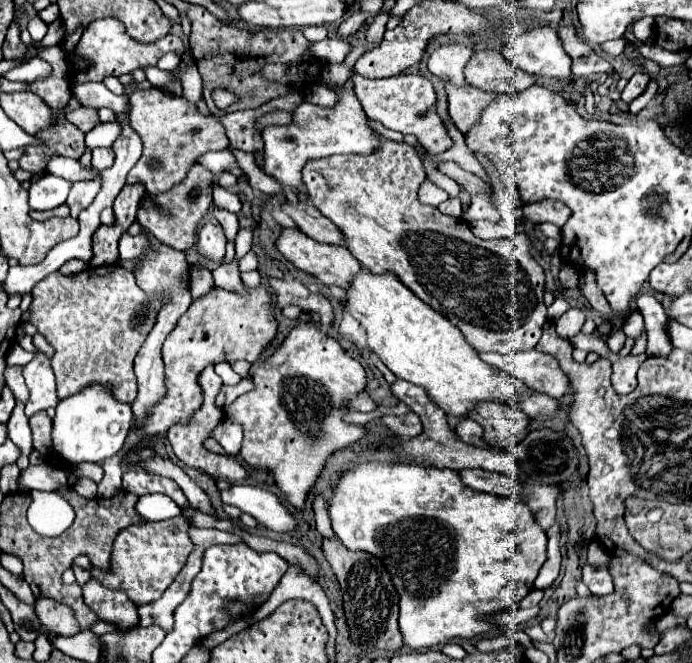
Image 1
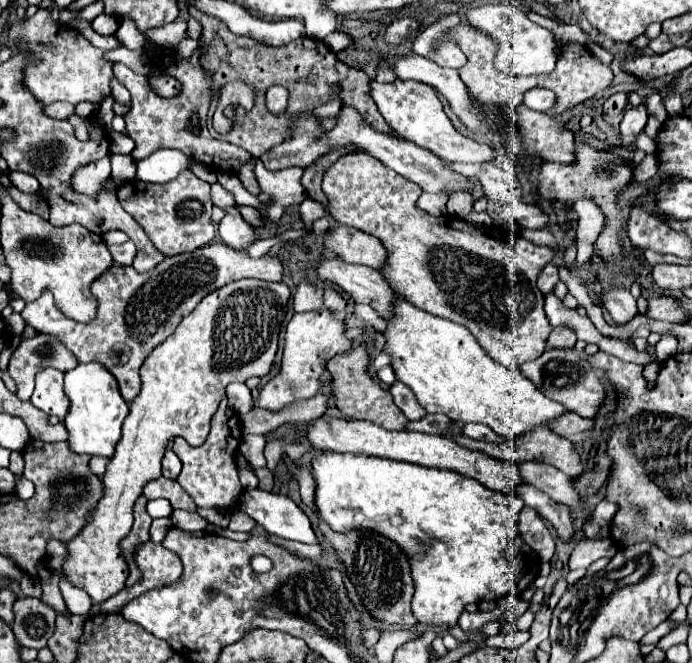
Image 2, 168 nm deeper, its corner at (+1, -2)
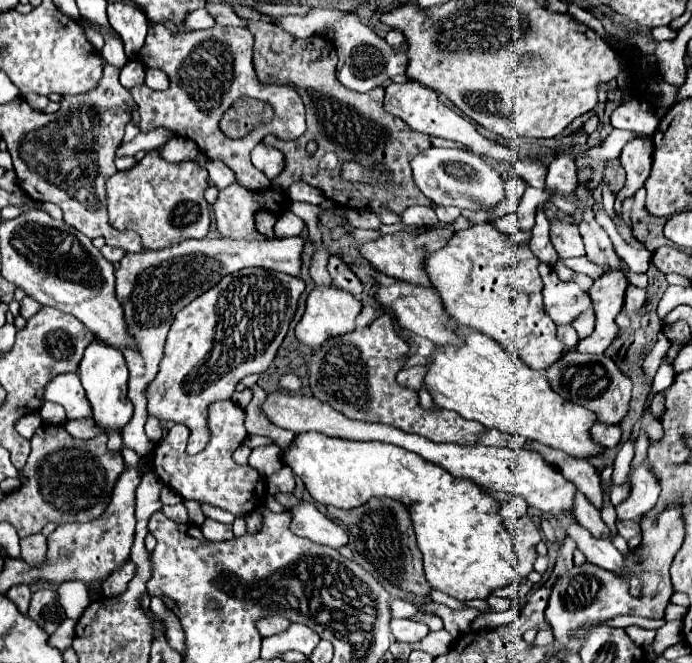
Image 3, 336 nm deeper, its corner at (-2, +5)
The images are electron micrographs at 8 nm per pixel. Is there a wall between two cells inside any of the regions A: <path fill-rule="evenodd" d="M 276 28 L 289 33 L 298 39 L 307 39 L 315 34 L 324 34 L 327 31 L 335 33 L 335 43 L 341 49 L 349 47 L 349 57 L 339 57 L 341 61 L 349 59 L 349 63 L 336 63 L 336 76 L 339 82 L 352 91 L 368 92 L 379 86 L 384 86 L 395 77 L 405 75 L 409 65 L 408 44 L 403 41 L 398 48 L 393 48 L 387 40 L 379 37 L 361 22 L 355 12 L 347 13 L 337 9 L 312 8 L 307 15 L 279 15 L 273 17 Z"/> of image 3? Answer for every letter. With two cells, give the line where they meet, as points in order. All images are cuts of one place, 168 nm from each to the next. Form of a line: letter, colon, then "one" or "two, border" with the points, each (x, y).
A: one

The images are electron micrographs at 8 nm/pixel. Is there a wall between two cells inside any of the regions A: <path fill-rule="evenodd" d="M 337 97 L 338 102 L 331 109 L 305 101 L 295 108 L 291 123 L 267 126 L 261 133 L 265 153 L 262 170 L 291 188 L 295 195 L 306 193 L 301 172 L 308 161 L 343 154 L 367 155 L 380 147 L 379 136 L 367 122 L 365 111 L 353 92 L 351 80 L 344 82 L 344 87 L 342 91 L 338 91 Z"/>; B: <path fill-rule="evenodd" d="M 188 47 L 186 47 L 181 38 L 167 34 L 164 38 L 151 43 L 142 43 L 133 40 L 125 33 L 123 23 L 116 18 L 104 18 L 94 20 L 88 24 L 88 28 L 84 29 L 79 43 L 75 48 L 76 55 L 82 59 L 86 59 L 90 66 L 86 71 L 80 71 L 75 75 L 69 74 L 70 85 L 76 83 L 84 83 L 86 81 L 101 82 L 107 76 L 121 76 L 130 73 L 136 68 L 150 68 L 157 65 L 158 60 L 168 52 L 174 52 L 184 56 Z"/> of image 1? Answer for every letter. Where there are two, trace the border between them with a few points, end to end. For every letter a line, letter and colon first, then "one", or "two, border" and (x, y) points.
A: one
B: one

